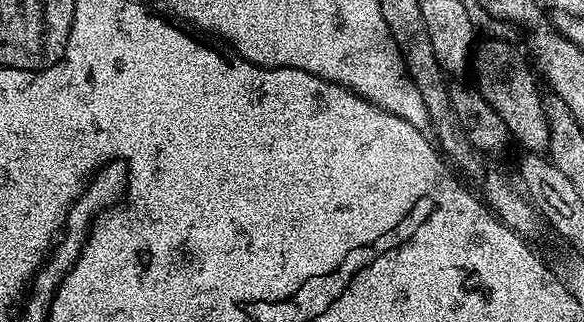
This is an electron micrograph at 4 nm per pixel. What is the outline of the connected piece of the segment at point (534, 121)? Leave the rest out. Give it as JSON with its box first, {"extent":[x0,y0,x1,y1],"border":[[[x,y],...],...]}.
{"extent":[473,39,551,152],"border":[[[487,39],[483,44],[481,43],[473,51],[473,70],[475,69],[476,79],[474,82],[477,84],[479,94],[485,97],[485,101],[489,101],[489,105],[493,105],[497,117],[501,117],[501,121],[505,121],[510,138],[514,142],[516,139],[523,146],[522,150],[524,152],[546,152],[551,146],[551,130],[549,129],[549,121],[547,120],[547,108],[544,98],[539,97],[539,89],[535,85],[535,79],[537,83],[537,75],[533,70],[532,64],[528,62],[525,55],[525,60],[523,60],[522,53],[513,44],[506,43],[503,39]]]}

